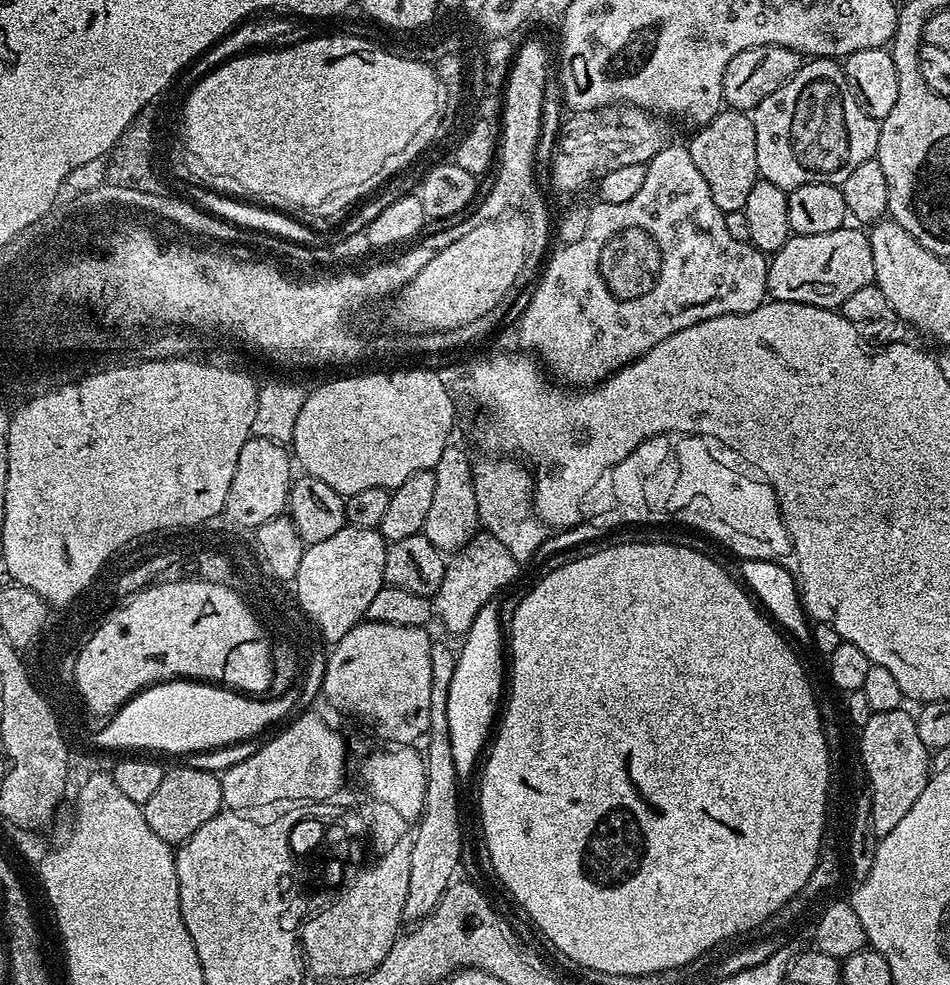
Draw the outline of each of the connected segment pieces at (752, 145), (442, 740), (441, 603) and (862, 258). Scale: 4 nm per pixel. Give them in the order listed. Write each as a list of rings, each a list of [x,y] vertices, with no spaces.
[[[722,110],[697,132],[700,133],[692,141],[687,141],[686,147],[690,158],[694,158],[694,166],[702,170],[702,178],[706,178],[714,202],[725,213],[742,212],[758,179],[758,150],[751,115]]]
[[[433,643],[430,650],[430,726],[424,749],[427,766],[427,794],[424,811],[421,813],[416,834],[414,833],[410,854],[410,886],[406,894],[405,917],[419,922],[435,910],[444,897],[445,890],[453,883],[456,867],[463,854],[462,824],[460,822],[460,802],[458,783],[460,777],[454,769],[453,747],[450,744],[449,718],[447,705],[450,698],[450,682],[454,679],[454,666],[458,655],[455,647]]]
[[[489,534],[473,536],[472,541],[459,549],[445,567],[442,586],[434,597],[434,612],[438,620],[452,632],[468,632],[474,618],[478,618],[478,610],[497,599],[496,595],[515,578],[516,568],[518,561],[506,546],[498,542],[498,538]]]
[[[845,226],[830,234],[789,235],[787,242],[771,253],[768,260],[768,296],[772,300],[836,310],[850,294],[873,283],[876,275],[868,232],[853,227]]]

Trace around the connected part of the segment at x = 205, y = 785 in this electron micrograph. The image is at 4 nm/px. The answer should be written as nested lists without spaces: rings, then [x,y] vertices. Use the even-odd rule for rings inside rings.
[[[187,766],[169,767],[158,791],[142,807],[146,822],[150,822],[150,830],[154,830],[154,834],[168,844],[179,846],[191,838],[198,826],[206,826],[206,822],[210,822],[210,818],[217,816],[224,808],[220,777],[215,772]]]

